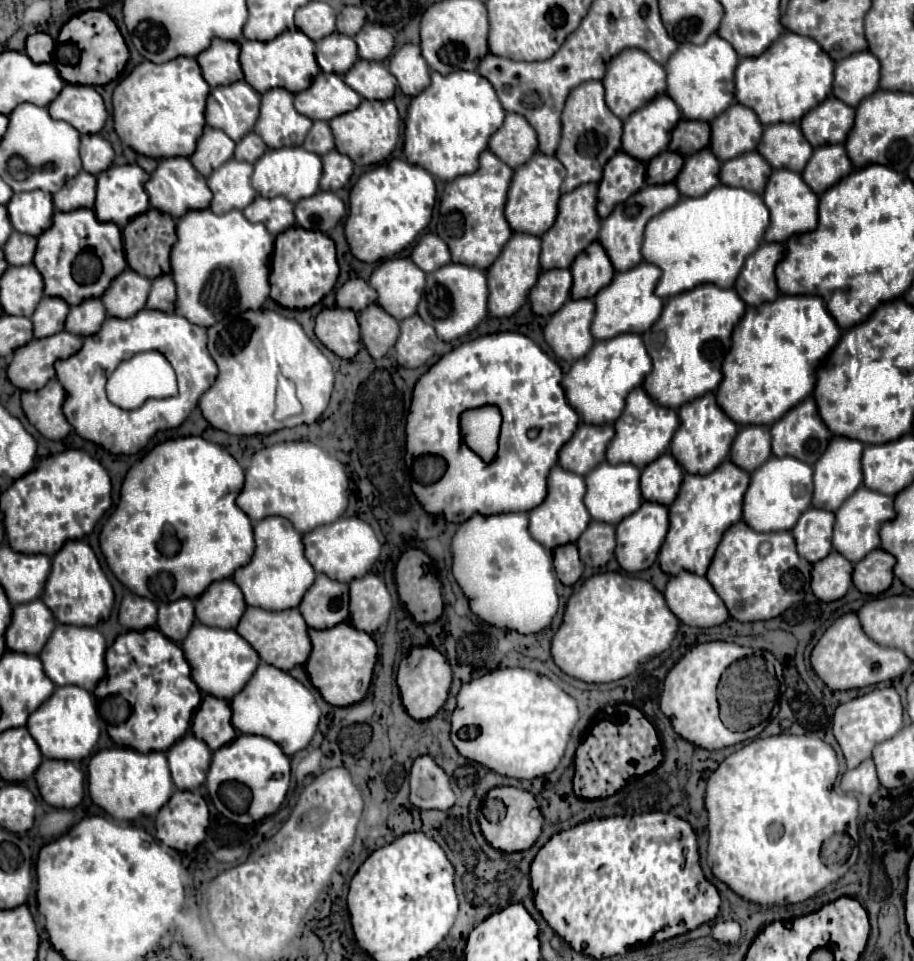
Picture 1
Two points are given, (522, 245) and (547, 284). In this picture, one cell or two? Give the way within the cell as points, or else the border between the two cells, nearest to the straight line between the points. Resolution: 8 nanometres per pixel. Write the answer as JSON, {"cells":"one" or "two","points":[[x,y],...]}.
{"cells":"two","points":[[528,301],[530,291],[533,289],[533,286],[537,283],[537,280],[539,279],[539,274],[542,271]]}

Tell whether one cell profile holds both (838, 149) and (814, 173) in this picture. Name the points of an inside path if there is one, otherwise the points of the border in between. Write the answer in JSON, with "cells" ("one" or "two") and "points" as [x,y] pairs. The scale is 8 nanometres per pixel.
{"cells":"one","points":[[819,177]]}

